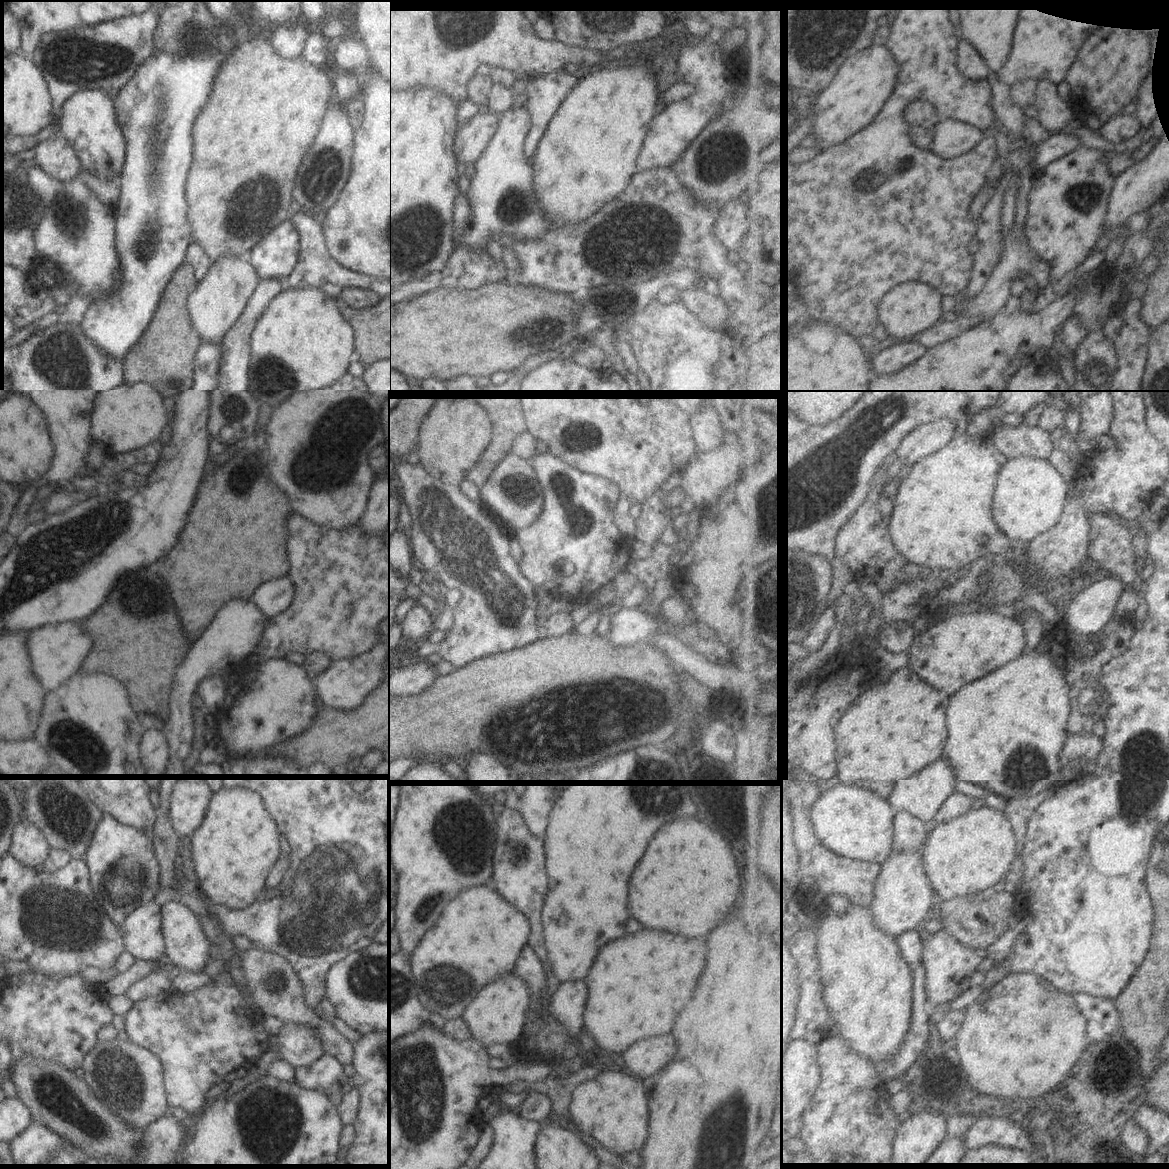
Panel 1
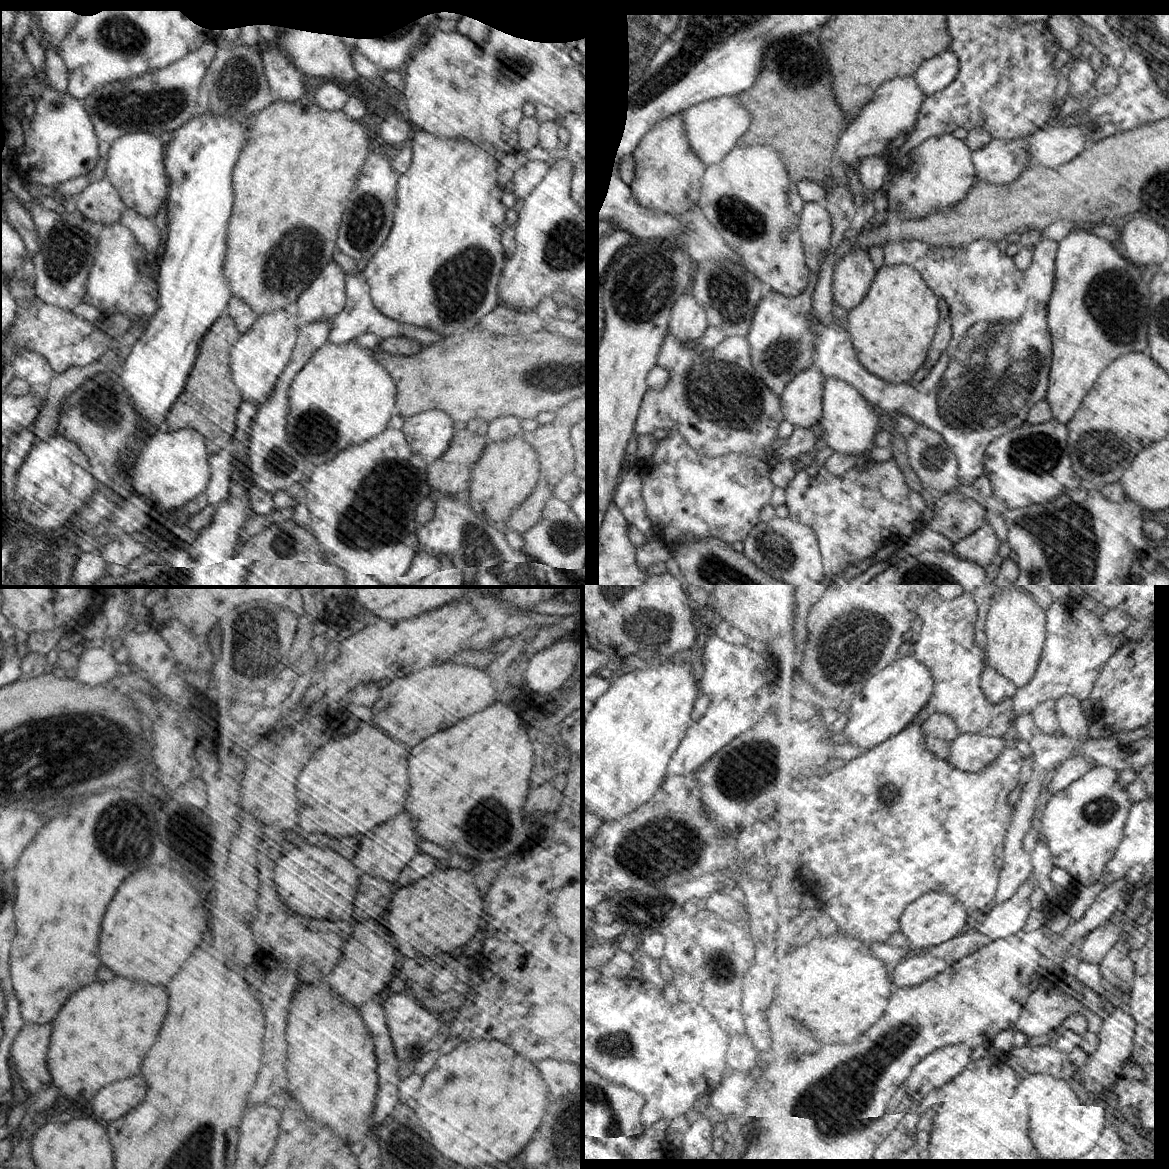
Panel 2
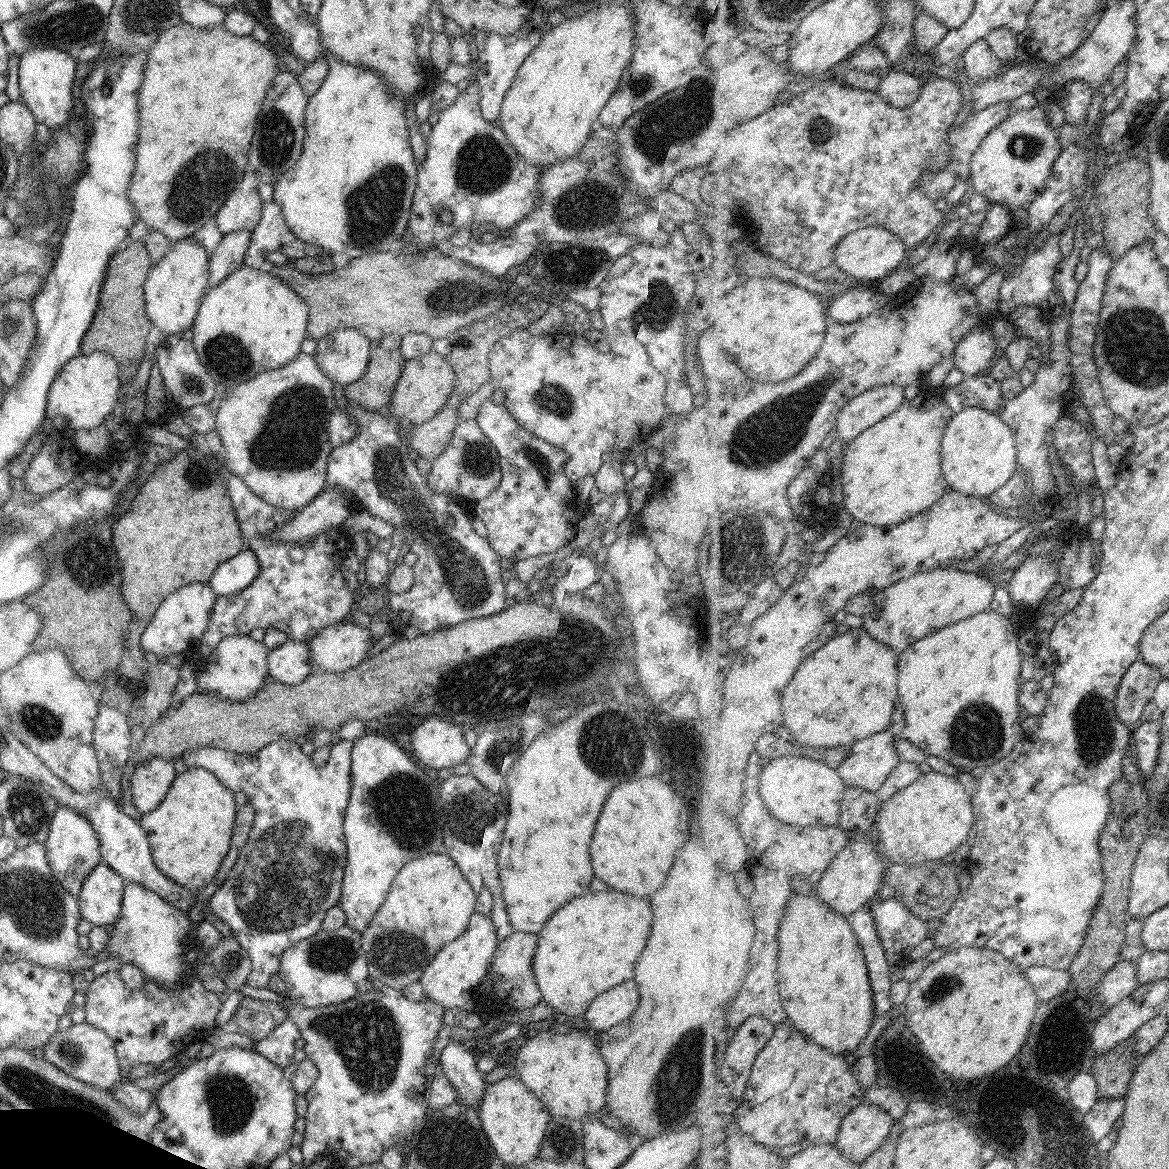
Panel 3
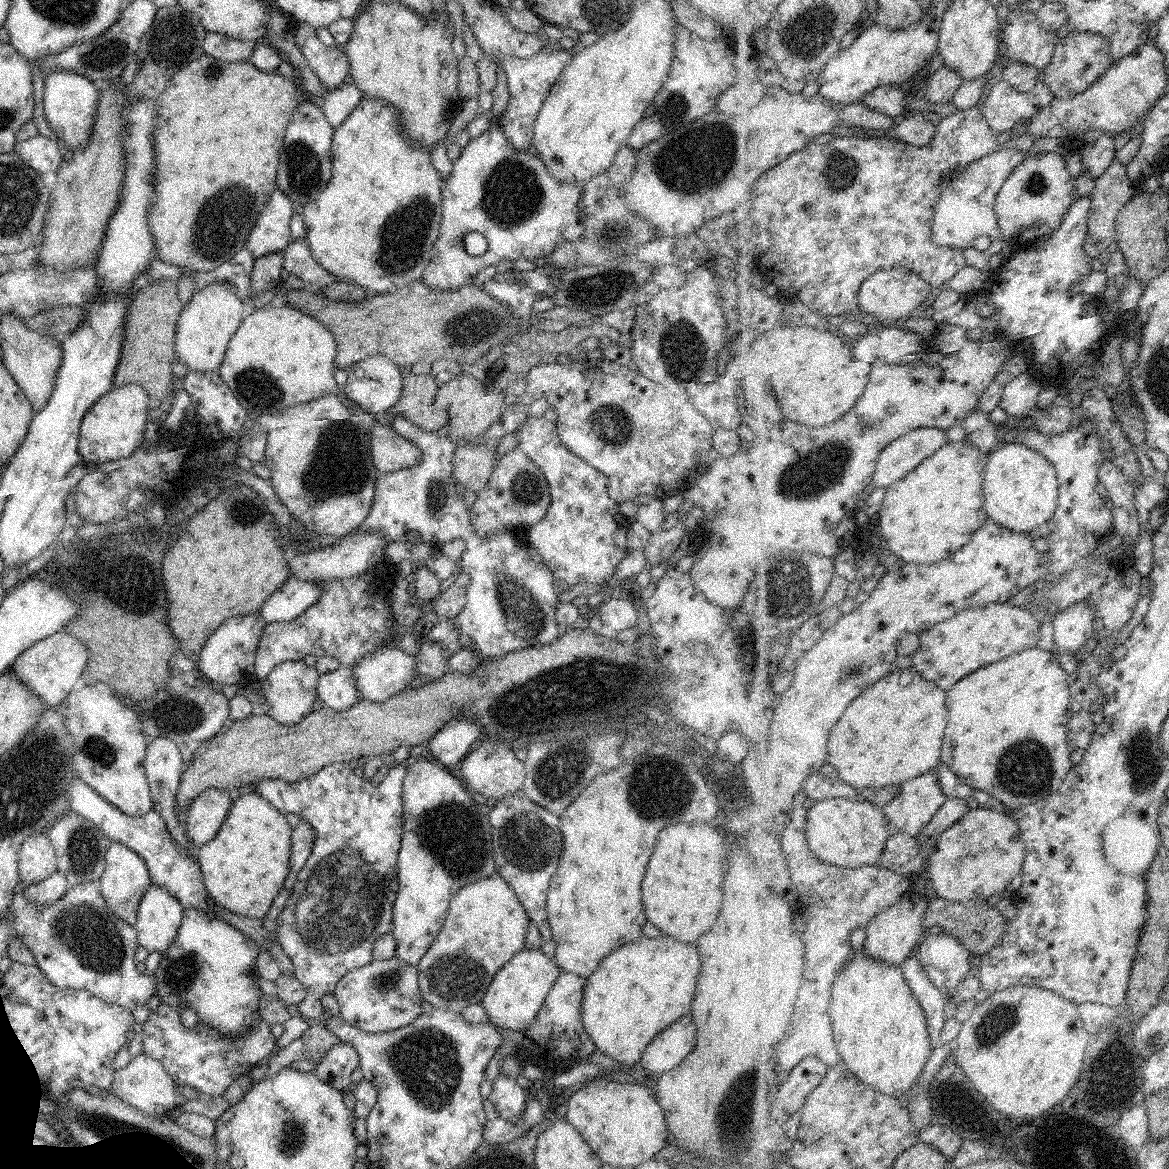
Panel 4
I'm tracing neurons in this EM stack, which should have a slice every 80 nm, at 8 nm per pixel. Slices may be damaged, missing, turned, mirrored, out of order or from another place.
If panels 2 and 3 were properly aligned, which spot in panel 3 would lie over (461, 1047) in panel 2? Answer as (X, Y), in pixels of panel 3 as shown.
(951, 953)

